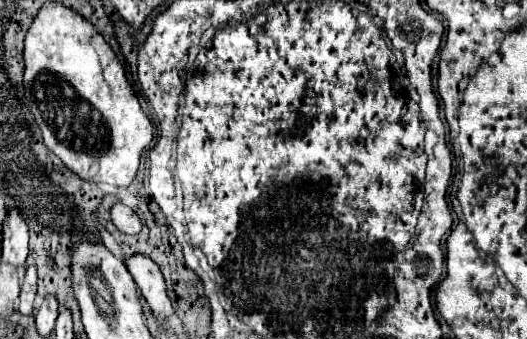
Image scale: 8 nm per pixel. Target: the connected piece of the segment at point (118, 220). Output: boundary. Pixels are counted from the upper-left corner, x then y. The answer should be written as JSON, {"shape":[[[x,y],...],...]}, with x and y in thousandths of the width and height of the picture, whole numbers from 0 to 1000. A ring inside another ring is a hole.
{"shape":[[[220,599],[213,611],[213,652],[235,687],[266,687],[269,681],[269,652],[258,634],[258,622],[250,622],[247,611],[239,611],[231,599]]]}

